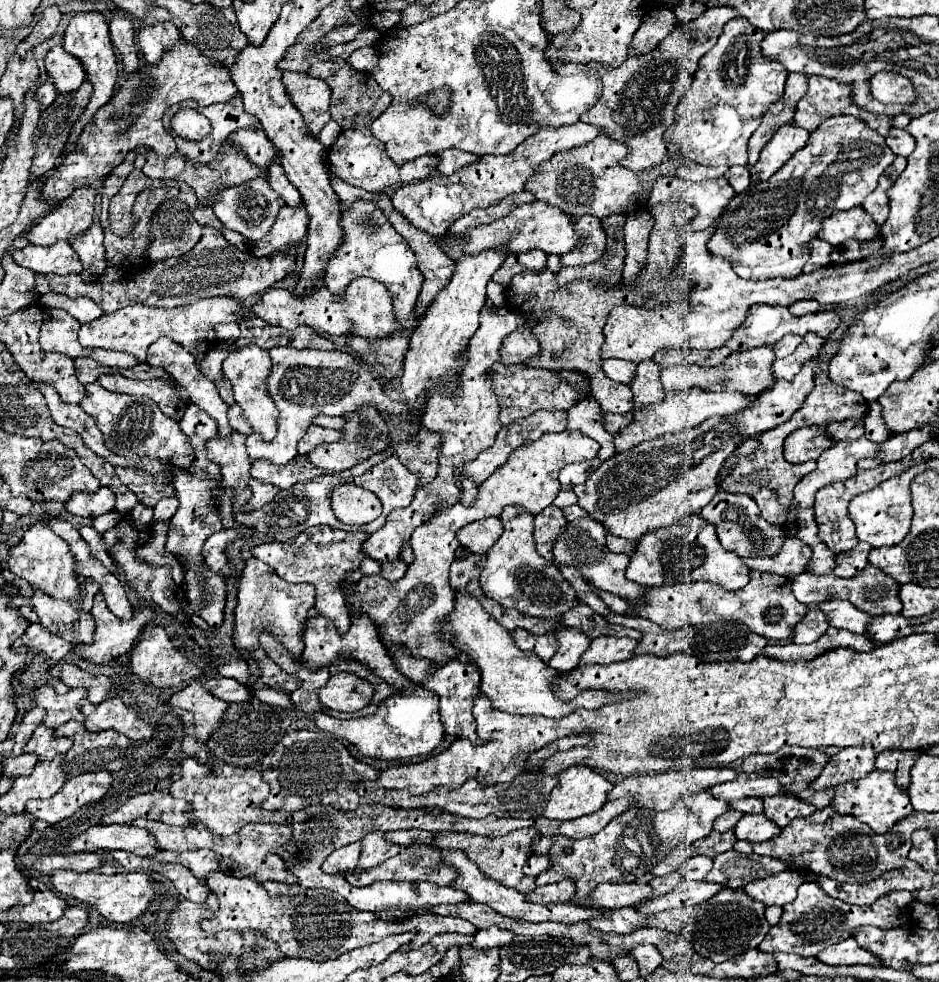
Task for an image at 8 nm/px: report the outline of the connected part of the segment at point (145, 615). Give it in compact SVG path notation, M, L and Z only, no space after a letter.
M96 593L91 614L96 623L92 645L76 643L72 651L96 665L108 665L116 657L128 653L142 627L154 617L154 611L144 607L140 611L134 611L134 617L130 621L120 621L112 617L110 609L104 603L102 593Z

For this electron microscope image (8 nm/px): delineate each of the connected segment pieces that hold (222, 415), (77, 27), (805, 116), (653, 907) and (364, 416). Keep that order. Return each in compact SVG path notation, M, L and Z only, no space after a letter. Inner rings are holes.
M168 337L158 339L156 343L150 345L146 361L148 361L150 365L164 367L164 369L166 369L166 371L168 371L168 373L170 373L170 375L172 375L172 377L174 377L174 379L190 393L192 403L196 403L200 409L204 409L204 411L218 423L218 433L220 433L220 435L232 433L232 429L228 427L228 419L226 419L226 411L228 411L228 409L226 409L224 401L220 399L220 395L218 395L218 391L216 391L216 387L214 387L214 381L208 379L208 377L200 371L196 359L194 359L184 347L180 347L180 343L174 343L174 341L168 339Z
M98 11L76 13L76 15L70 19L68 27L66 27L66 33L64 33L64 49L82 61L82 65L84 65L84 69L86 69L86 73L90 75L90 81L92 81L92 85L94 85L94 93L92 93L92 97L90 97L90 103L88 103L88 107L84 109L84 113L80 115L80 119L76 121L76 127L72 129L72 135L70 135L70 139L68 139L68 145L70 145L70 149L72 149L72 147L76 145L76 139L78 139L82 127L92 119L92 115L96 113L96 109L102 107L102 105L110 99L110 95L112 95L112 91L114 91L114 85L116 85L116 55L114 55L112 41L110 41L110 37L108 37L108 23L106 23L104 15L98 13Z
M812 75L808 79L808 93L800 99L800 103L796 107L796 117L794 117L796 125L804 127L806 131L814 131L824 119L840 115L840 113L854 115L854 117L866 121L870 129L878 131L884 137L886 137L888 129L892 127L888 117L874 117L874 115L868 115L866 111L860 111L850 101L848 85L842 85L834 79Z
M682 881L676 889L672 889L666 895L660 895L656 899L648 899L638 907L644 915L654 915L660 911L670 911L686 905L698 905L708 901L712 895L726 889L722 883L708 883L708 881Z
M364 409L364 411L354 411L352 415L344 415L346 417L346 427L344 427L344 439L340 443L327 443L318 446L314 451L308 453L310 461L320 467L320 469L328 469L328 471L344 471L354 467L356 463L372 457L374 453L382 451L384 447L388 447L390 437L388 437L388 427L384 423L384 419L380 417L380 413L376 409Z

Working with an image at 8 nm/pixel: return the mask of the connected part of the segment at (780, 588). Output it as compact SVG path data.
M750 571L750 581L738 591L722 591L712 583L680 583L680 585L662 585L650 589L634 609L634 615L646 617L658 623L664 631L680 629L684 625L702 625L712 621L738 621L744 623L756 635L762 635L768 641L788 639L796 623L804 617L806 605L802 605L788 587L790 579L774 573Z

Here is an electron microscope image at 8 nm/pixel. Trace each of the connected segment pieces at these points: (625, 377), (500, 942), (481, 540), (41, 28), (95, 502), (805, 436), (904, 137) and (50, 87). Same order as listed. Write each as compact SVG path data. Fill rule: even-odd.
M606 359L602 363L602 369L606 371L606 375L618 383L630 383L634 379L634 371L636 371L636 363L632 361L622 361L622 359Z
M488 927L488 929L480 929L474 935L472 947L476 951L486 951L486 949L492 949L492 947L498 949L498 947L508 945L512 939L514 939L514 933L512 931L504 931L500 927Z
M486 517L482 521L468 523L458 531L458 541L472 553L486 553L502 535L502 521L498 517Z
M58 5L46 7L46 9L40 13L40 19L38 19L38 23L34 25L32 33L18 43L16 53L18 53L18 55L26 55L26 53L32 51L36 45L40 45L44 39L48 39L50 35L54 35L54 33L56 33L56 27L58 27L58 21L60 21L60 9L58 9Z
M100 487L96 493L76 493L66 503L66 511L80 517L98 517L112 509L114 509L114 493L108 487Z
M802 427L784 439L784 457L790 463L804 463L818 459L820 453L830 445L832 441L826 437L824 427Z
M892 127L888 137L886 137L886 145L892 149L894 155L908 157L914 151L914 147L916 147L916 139L906 129Z
M46 81L44 85L40 85L40 87L38 87L38 101L40 101L42 109L44 109L44 107L48 107L54 99L56 99L56 87L54 87L54 83L52 83L52 81Z

